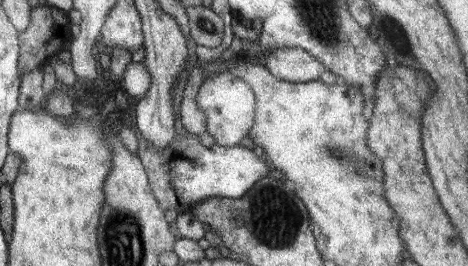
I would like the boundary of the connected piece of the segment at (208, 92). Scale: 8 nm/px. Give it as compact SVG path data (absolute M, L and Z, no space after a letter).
M231 74L205 75L205 80L198 87L197 109L203 113L206 122L206 131L213 137L214 144L220 146L237 146L254 123L255 98L251 88L243 81L235 80Z

